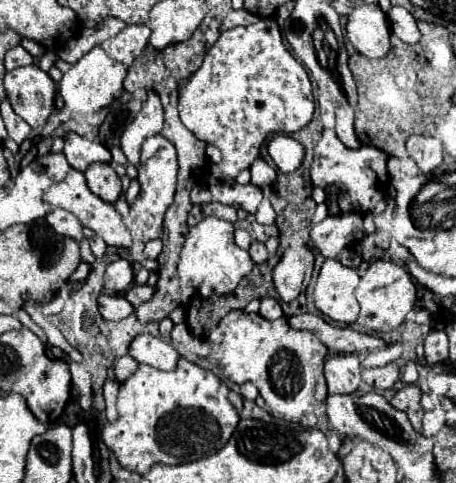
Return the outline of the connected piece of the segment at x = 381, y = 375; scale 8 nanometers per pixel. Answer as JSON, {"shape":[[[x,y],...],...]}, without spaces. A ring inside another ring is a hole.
{"shape":[[[395,362],[379,368],[363,368],[363,380],[373,388],[393,388],[399,380],[399,374],[401,368]]]}

